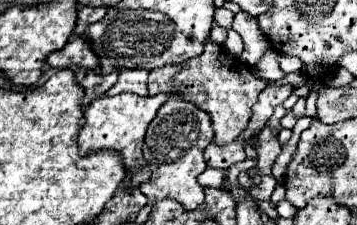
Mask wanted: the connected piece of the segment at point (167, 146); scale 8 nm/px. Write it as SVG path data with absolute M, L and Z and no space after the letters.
M170 95L168 101L160 107L158 115L152 119L148 127L148 137L144 141L144 159L152 169L150 181L140 185L140 191L148 197L148 201L160 201L164 197L172 197L180 201L186 209L196 209L204 203L204 189L198 183L198 175L206 169L204 149L214 139L214 129L210 115L186 101L184 97Z

